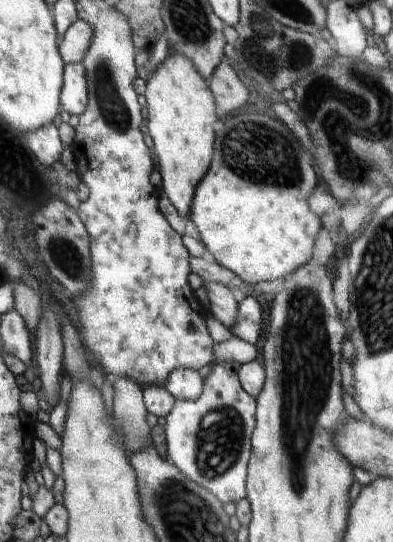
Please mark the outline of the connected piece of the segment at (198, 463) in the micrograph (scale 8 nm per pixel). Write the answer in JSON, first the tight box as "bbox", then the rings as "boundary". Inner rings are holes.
{"bbox":[165,362,256,502],"boundary":[[[217,362],[211,372],[203,378],[203,390],[197,400],[175,400],[171,412],[166,416],[165,436],[167,458],[173,466],[180,468],[193,482],[200,483],[221,502],[237,502],[245,498],[247,460],[251,460],[252,433],[256,428],[256,399],[249,396],[238,379],[240,363]]]}

